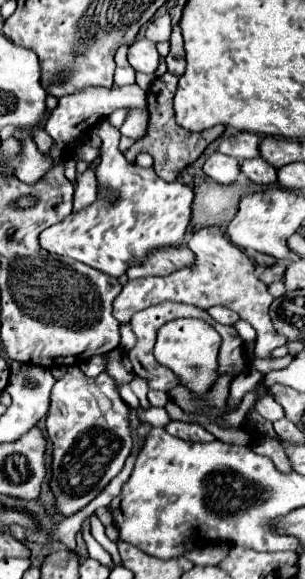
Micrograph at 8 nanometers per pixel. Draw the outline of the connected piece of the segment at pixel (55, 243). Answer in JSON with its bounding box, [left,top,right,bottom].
[39,120,193,278]

